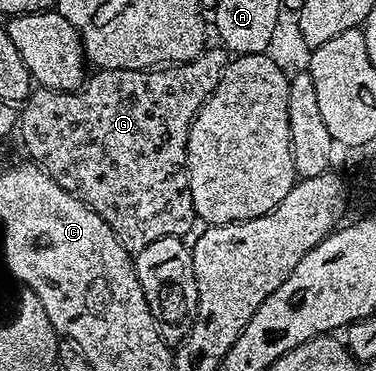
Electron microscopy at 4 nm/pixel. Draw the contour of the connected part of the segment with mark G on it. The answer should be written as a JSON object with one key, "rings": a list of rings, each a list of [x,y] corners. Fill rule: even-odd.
{"rings":[[[209,46],[185,63],[161,65],[147,71],[135,71],[134,69],[110,69],[105,71],[100,69],[92,73],[96,75],[89,74],[76,91],[51,91],[49,88],[37,86],[24,100],[18,111],[18,135],[20,131],[20,139],[24,142],[24,151],[28,154],[25,156],[37,167],[41,167],[63,191],[70,193],[75,199],[82,200],[91,211],[98,213],[98,217],[106,220],[112,232],[119,235],[121,240],[140,239],[139,241],[151,241],[162,237],[187,236],[187,231],[195,223],[198,223],[198,216],[194,209],[194,201],[188,184],[188,134],[193,121],[196,120],[196,114],[200,112],[204,102],[214,93],[222,73],[227,69],[230,62],[229,52],[223,46],[215,46]]]}

